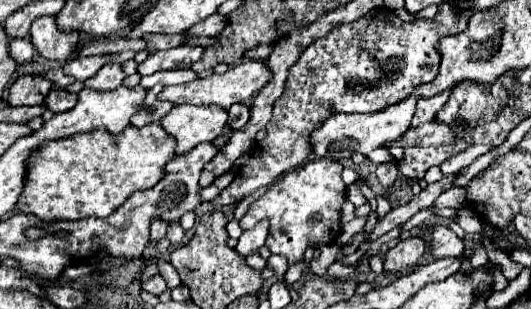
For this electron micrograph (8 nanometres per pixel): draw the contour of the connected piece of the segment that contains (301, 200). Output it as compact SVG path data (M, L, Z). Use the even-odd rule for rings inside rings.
M314 159L276 181L266 195L254 201L246 215L240 219L244 231L252 229L258 221L270 221L266 247L270 253L284 255L288 265L300 263L308 247L320 249L322 245L332 245L340 235L340 211L346 201L346 185L340 177L342 165L332 159Z

